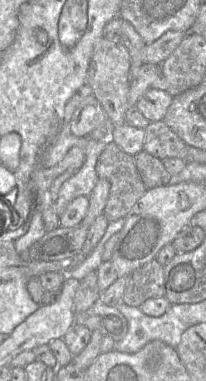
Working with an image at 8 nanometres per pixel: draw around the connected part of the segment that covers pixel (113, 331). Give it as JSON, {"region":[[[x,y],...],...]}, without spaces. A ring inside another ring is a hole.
{"region":[[[98,300],[88,310],[75,313],[75,324],[83,325],[90,331],[98,330],[103,336],[111,337],[116,343],[128,332],[128,321],[121,311]]]}

